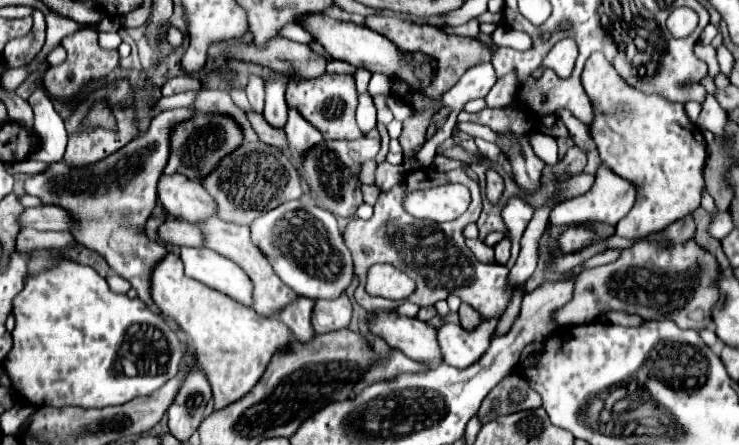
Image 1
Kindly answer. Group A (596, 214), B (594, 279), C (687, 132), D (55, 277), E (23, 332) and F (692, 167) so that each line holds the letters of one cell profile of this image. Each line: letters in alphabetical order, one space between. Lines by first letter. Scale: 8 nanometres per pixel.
A
B
C F
D E

